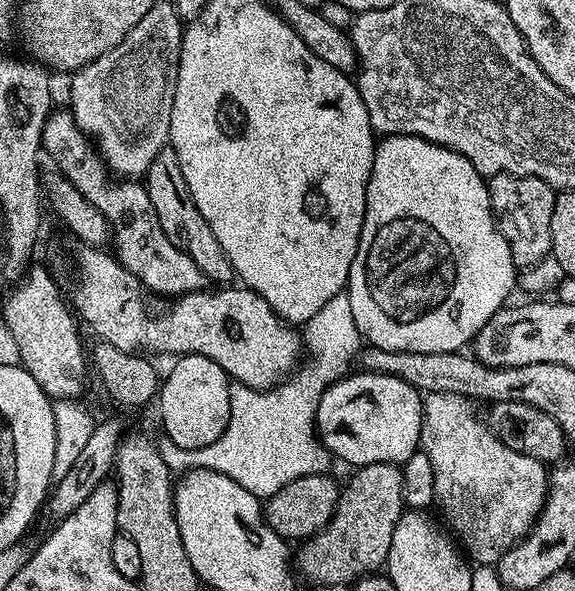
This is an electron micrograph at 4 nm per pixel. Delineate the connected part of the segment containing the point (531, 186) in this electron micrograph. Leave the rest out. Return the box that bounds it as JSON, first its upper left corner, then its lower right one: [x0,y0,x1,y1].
[490,173,557,269]

